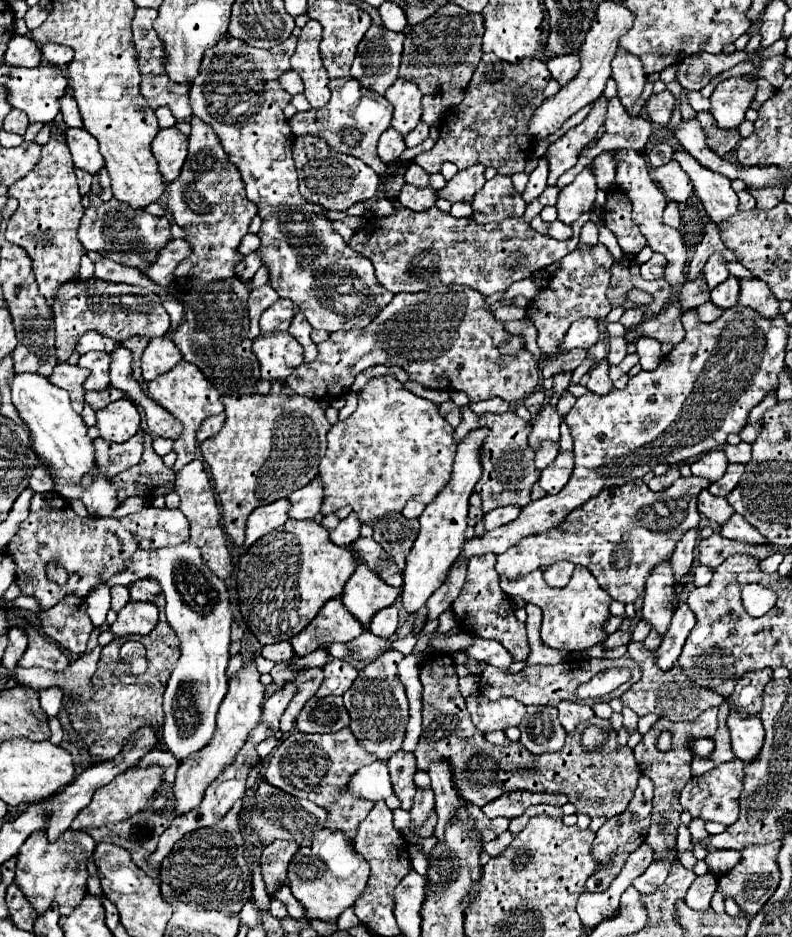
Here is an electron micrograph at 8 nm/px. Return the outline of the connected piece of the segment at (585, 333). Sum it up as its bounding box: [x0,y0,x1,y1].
[562,317,600,349]

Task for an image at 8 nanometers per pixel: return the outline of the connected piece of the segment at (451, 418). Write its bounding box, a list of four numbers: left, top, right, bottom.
[440,401,462,427]

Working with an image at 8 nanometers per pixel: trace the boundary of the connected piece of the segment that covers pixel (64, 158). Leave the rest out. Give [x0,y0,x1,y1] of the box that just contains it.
[6,127,86,307]

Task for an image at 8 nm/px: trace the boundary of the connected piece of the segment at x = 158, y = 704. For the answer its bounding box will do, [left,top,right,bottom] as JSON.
[66,579,181,761]

